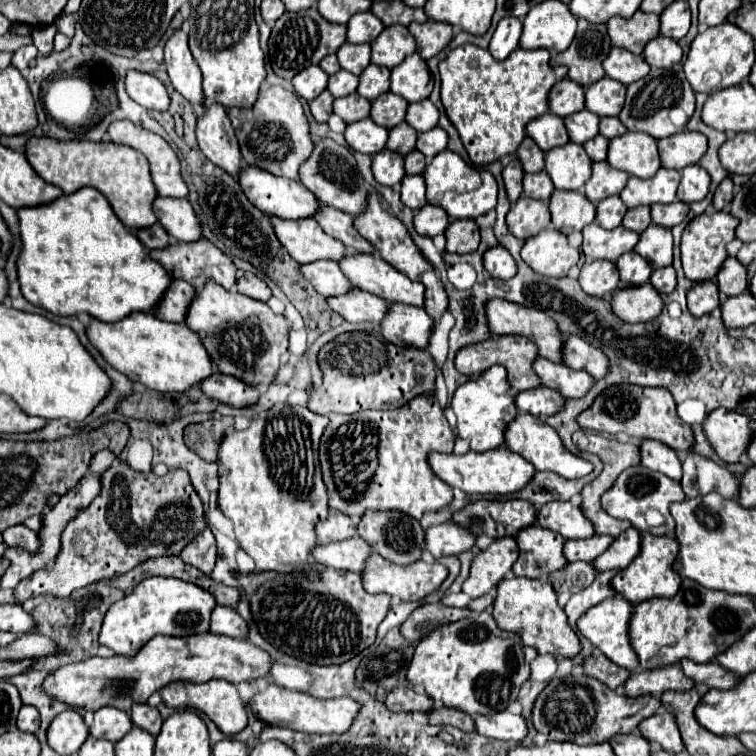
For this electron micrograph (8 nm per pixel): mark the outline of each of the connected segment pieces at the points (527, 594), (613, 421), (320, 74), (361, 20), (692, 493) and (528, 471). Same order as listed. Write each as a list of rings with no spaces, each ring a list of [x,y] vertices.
[[[504,579],[496,587],[496,599],[492,605],[492,617],[504,631],[518,633],[526,647],[534,647],[538,653],[550,653],[554,657],[574,657],[580,651],[580,641],[566,621],[566,613],[556,603],[556,593],[550,583],[540,579]]]
[[[630,383],[608,387],[604,393],[600,393],[594,399],[594,403],[588,409],[584,409],[578,415],[576,421],[582,429],[602,431],[610,435],[624,431],[638,439],[662,441],[664,445],[676,451],[692,449],[692,441],[694,441],[690,425],[686,425],[676,415],[676,403],[674,403],[672,393],[668,389],[658,389],[658,387],[640,387],[640,385],[630,385]]]
[[[312,65],[312,67],[304,69],[304,71],[300,71],[292,79],[296,95],[306,99],[306,101],[316,99],[326,89],[326,83],[328,83],[328,75],[318,65]]]
[[[372,11],[356,13],[348,21],[348,41],[350,43],[372,43],[384,31],[384,23],[372,15]]]
[[[688,451],[686,459],[682,461],[682,473],[684,475],[680,485],[686,497],[698,497],[716,491],[724,499],[736,499],[738,489],[736,475],[696,451]]]
[[[496,447],[484,453],[474,453],[468,451],[464,455],[456,455],[456,453],[430,453],[428,457],[430,469],[434,471],[436,477],[440,477],[444,483],[448,483],[450,487],[458,487],[468,495],[484,495],[484,493],[512,493],[522,489],[532,475],[536,473],[536,469],[532,467],[532,463],[524,461],[518,453],[510,451],[508,447]]]

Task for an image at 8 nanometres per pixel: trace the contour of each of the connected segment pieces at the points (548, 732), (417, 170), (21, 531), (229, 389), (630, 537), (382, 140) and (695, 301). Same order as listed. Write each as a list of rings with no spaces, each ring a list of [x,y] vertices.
[[[570,675],[564,679],[552,679],[536,697],[532,707],[532,723],[536,731],[544,733],[550,741],[572,741],[576,745],[592,745],[608,741],[612,735],[634,731],[638,723],[654,715],[658,707],[658,697],[626,697],[592,677]]]
[[[412,151],[406,155],[406,173],[408,175],[420,175],[426,169],[426,159],[420,151]]]
[[[24,524],[12,525],[2,535],[8,547],[22,547],[24,551],[30,551],[30,553],[34,553],[40,547],[40,539],[36,531],[29,529]]]
[[[212,373],[204,383],[200,383],[204,395],[218,399],[230,407],[246,407],[258,401],[258,391],[244,385],[240,379],[224,373]]]
[[[630,527],[626,529],[620,537],[616,537],[612,541],[612,545],[608,547],[608,551],[604,551],[604,555],[594,559],[594,569],[600,571],[612,571],[612,569],[624,569],[628,567],[628,563],[632,563],[632,559],[638,555],[640,551],[640,531]]]
[[[370,117],[348,125],[344,135],[346,135],[348,147],[366,155],[376,155],[386,147],[386,141],[388,141],[388,129],[382,125],[376,125]]]
[[[700,281],[688,291],[688,309],[694,317],[702,317],[720,305],[720,291],[714,281]]]

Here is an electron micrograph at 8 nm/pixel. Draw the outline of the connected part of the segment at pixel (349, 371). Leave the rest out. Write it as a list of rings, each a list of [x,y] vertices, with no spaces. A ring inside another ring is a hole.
[[[342,333],[320,349],[318,363],[322,383],[308,389],[308,409],[318,415],[352,415],[364,409],[398,409],[416,395],[434,393],[436,371],[432,355],[426,349],[388,343],[378,333]]]

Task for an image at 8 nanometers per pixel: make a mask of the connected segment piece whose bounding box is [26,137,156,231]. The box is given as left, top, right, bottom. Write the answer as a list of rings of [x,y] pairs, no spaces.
[[[30,137],[26,143],[26,159],[46,183],[60,187],[64,193],[74,193],[80,187],[94,187],[100,193],[104,193],[104,197],[112,205],[114,213],[118,215],[118,219],[126,227],[134,227],[132,231],[136,231],[140,227],[150,227],[156,221],[156,217],[152,213],[152,201],[156,197],[156,189],[150,179],[148,161],[140,151],[136,151],[132,147],[116,145],[112,141],[98,141],[96,143],[96,141],[88,141],[88,139],[60,141],[60,139],[52,139],[52,137]]]

